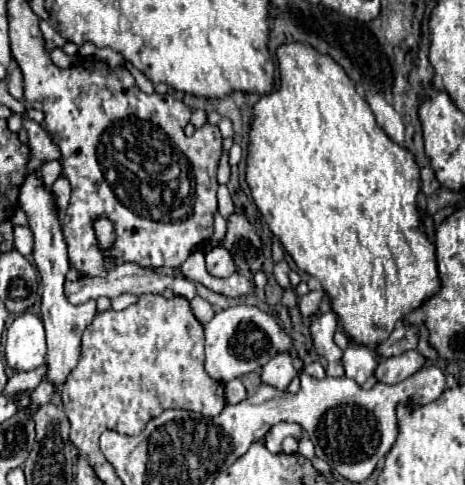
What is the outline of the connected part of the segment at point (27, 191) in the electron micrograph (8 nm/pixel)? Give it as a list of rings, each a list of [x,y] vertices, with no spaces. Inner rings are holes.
[[[38,173],[26,176],[19,193],[19,207],[25,211],[29,219],[29,229],[33,231],[35,247],[33,257],[35,265],[41,275],[43,283],[43,299],[41,299],[41,319],[47,331],[47,379],[53,381],[57,387],[61,387],[63,379],[73,371],[77,359],[79,359],[79,347],[81,347],[81,335],[85,327],[91,323],[91,319],[97,314],[96,300],[89,300],[81,305],[71,305],[63,293],[65,275],[69,271],[69,259],[67,259],[67,245],[61,233],[61,225],[55,215],[55,203],[51,191],[43,185]]]

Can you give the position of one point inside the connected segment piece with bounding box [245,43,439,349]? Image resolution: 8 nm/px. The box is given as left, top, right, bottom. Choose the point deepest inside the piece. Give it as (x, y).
(342, 197)

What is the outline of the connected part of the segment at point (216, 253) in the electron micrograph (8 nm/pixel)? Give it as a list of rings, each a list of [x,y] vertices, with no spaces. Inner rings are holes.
[[[215,247],[215,249],[207,251],[205,265],[213,277],[227,277],[227,275],[235,273],[235,263],[233,263],[229,251],[223,247]]]

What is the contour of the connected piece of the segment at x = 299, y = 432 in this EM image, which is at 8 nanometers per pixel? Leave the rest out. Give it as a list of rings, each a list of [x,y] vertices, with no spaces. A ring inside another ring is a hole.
[[[277,423],[269,429],[265,437],[265,445],[271,453],[281,453],[281,441],[285,437],[295,437],[297,441],[303,437],[303,427],[299,423]]]

